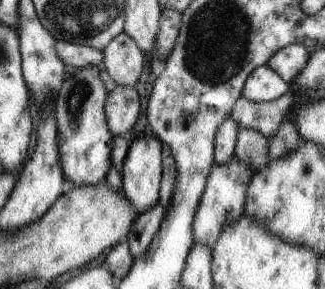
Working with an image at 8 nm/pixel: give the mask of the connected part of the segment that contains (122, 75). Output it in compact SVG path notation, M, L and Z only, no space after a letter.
M123 31L116 34L101 49L101 67L121 86L133 86L144 65L143 53L138 49L135 41Z

